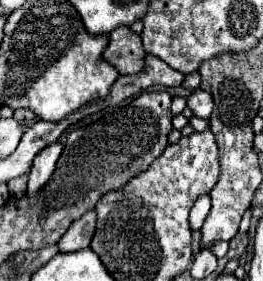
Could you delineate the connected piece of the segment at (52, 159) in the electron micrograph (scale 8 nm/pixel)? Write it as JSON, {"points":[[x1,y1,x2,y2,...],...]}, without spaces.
{"points":[[56,142,56,144,46,146,46,148,34,158,32,172,30,172,30,180,28,180,30,200,38,200,38,192,44,188,46,182,50,182,50,176,54,174,54,168,56,168,56,162,58,162,58,158,60,158,60,152,62,152,62,144]]}

